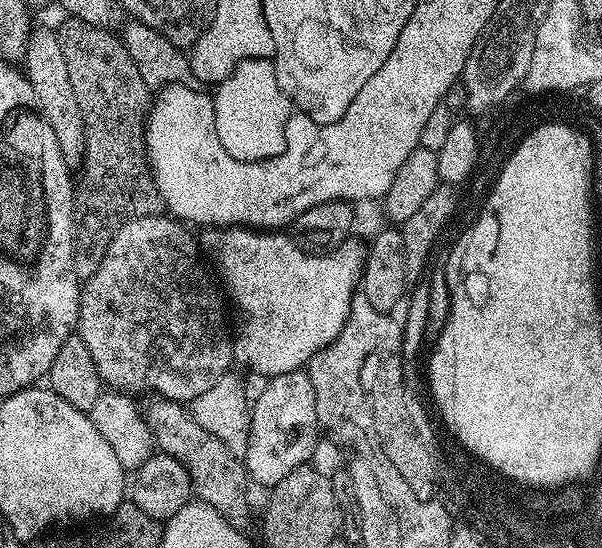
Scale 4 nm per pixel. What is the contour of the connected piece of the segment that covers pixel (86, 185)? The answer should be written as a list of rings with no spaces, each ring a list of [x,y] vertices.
[[[67,20],[63,30],[58,31],[65,52],[65,68],[69,68],[69,80],[73,80],[73,92],[85,132],[85,154],[75,182],[75,270],[83,280],[97,272],[113,236],[128,220],[158,214],[161,210],[159,189],[147,161],[145,131],[149,91],[145,80],[141,80],[137,64],[133,64],[133,56],[129,56],[123,46],[122,37],[115,35],[114,38],[111,33],[110,29],[78,20]]]

